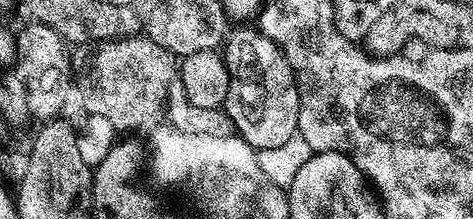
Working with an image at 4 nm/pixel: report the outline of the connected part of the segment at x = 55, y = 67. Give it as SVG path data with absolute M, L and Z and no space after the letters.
M33 21L16 34L17 57L21 61L20 76L23 78L27 91L27 107L29 116L37 123L44 123L62 116L61 108L71 93L71 77L69 81L69 53L66 42L62 41L51 27Z

